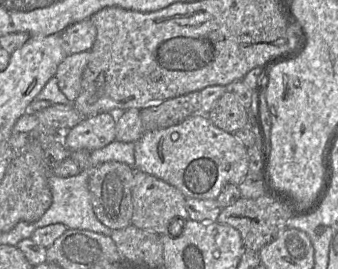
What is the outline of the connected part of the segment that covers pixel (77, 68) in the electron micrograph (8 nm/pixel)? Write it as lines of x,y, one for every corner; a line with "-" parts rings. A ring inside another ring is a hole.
89,51
67,55
59,64
55,78
60,91
74,102
81,90
81,80
90,56

